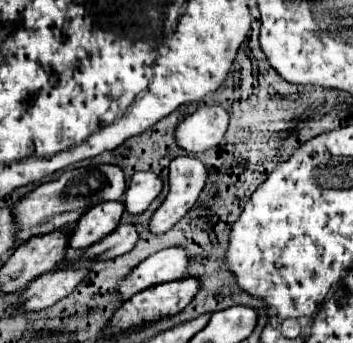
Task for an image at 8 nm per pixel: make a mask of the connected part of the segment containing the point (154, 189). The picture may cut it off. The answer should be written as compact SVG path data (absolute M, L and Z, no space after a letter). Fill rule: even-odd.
M140 171L130 179L124 205L132 215L138 215L148 209L148 205L158 197L160 191L162 191L162 179L152 171Z

